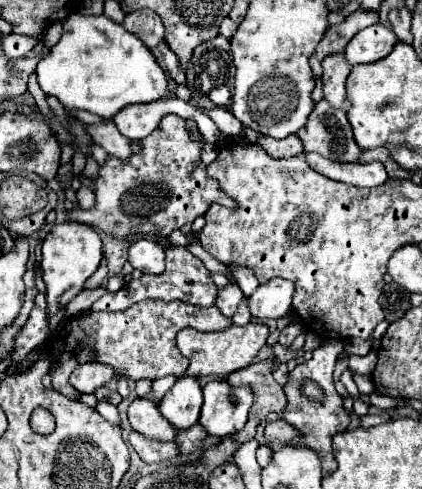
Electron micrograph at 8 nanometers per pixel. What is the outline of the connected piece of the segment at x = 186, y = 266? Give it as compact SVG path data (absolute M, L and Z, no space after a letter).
M166 247L166 269L160 275L142 275L140 279L132 279L128 285L124 285L120 291L116 293L106 293L104 297L100 297L92 309L94 311L124 311L128 307L132 307L134 303L142 301L142 299L162 299L162 301L188 301L192 305L198 307L210 307L216 303L218 299L218 287L214 285L210 271L204 267L204 263L194 257L188 247Z

